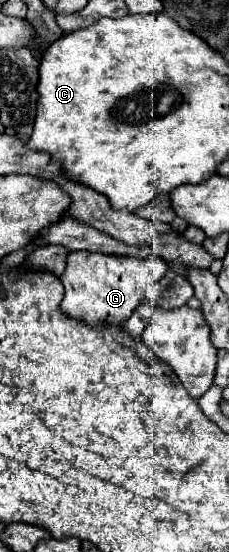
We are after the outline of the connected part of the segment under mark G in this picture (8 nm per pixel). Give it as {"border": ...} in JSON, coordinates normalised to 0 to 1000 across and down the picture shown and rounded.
{"border":[[[310,455],[293,462],[293,484],[266,498],[284,534],[266,560],[345,582],[406,592],[450,589],[537,589],[607,549],[659,549],[659,536],[633,533],[668,513],[686,513],[738,487],[694,462],[651,462],[633,469],[555,462],[459,462],[406,455]]]}

